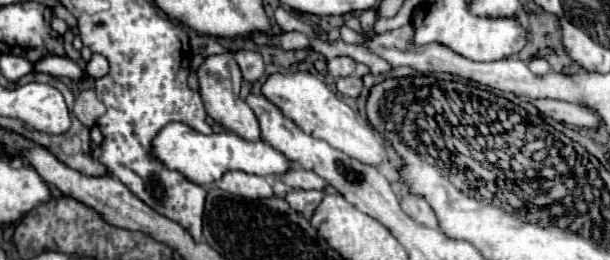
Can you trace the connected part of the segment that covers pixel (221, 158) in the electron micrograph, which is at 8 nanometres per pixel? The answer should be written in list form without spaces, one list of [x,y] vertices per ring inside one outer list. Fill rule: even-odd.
[[[169,123],[165,125],[153,139],[151,143],[151,157],[155,161],[161,161],[167,169],[177,169],[185,179],[197,183],[197,185],[209,185],[225,171],[239,169],[255,175],[283,175],[287,169],[293,167],[289,159],[285,159],[283,153],[275,151],[269,143],[265,141],[245,141],[237,137],[235,133],[211,133],[203,135],[183,123]]]

